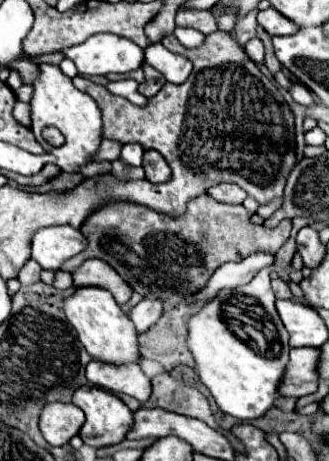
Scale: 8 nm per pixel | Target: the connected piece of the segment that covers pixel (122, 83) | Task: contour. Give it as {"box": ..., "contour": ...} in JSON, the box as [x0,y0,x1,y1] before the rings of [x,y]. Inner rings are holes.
{"box":[106,79,148,105],"contour":[[[120,79],[120,81],[110,81],[106,85],[106,89],[112,93],[112,95],[120,95],[128,101],[132,101],[134,105],[144,105],[148,99],[144,95],[138,93],[138,83],[132,81],[132,79]]]}

